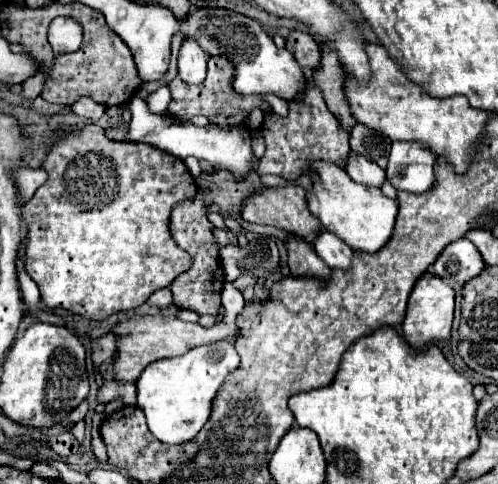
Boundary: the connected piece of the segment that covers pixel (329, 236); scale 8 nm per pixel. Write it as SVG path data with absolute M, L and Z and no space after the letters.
M320 230L320 238L316 238L314 242L314 250L330 268L348 270L352 264L350 246L346 242L340 242L340 238L336 238L332 232Z

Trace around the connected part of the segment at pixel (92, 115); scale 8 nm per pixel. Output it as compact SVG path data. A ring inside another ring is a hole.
M80 98L74 106L72 106L72 110L74 110L74 114L78 114L78 116L82 116L82 118L86 118L86 120L100 120L102 116L104 116L104 106L102 104L98 104L98 102L94 102L92 98Z

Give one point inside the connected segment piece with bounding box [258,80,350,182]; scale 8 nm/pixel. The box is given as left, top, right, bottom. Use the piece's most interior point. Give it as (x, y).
(310, 132)

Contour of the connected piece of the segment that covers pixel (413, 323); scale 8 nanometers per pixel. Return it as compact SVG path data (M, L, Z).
M426 272L418 278L418 282L414 284L414 290L410 294L406 318L402 322L404 338L408 340L410 346L414 346L418 350L426 348L432 340L446 340L446 338L450 338L452 316L454 316L454 290L444 280Z

